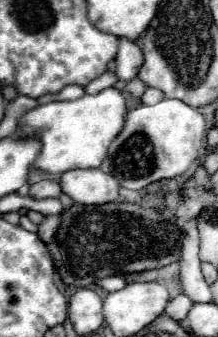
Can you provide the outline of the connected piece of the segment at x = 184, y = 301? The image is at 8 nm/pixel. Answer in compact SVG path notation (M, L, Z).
M181 293L181 295L177 295L175 299L171 299L167 303L167 307L165 307L163 313L167 313L167 317L171 317L173 321L183 321L187 317L191 305L193 305L193 301L187 295Z

